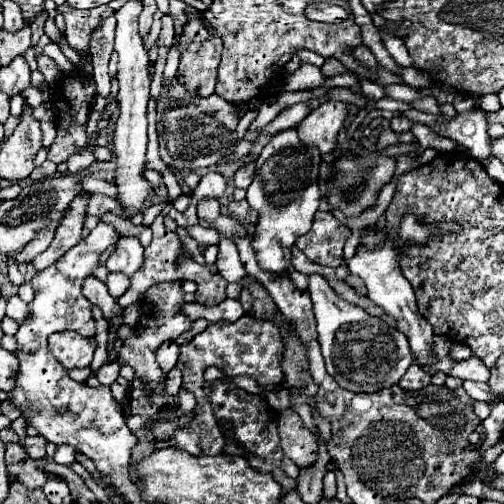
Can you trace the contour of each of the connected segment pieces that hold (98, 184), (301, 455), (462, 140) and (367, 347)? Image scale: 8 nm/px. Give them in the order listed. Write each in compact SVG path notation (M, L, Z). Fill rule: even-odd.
M89 175L81 176L80 184L83 190L88 191L90 193L100 193L105 194L111 198L116 198L117 189L115 185L111 182L107 182L104 180L93 178Z
M287 408L279 414L279 434L283 454L291 458L301 470L311 468L315 464L319 444L315 440L315 434L303 426L295 410Z
M414 108L401 111L401 115L409 118L413 122L429 126L433 132L439 136L451 138L453 142L465 146L473 158L479 162L487 160L491 156L491 138L487 134L487 120L489 114L481 108L475 108L465 114L455 114L451 120L443 118L441 114L425 114L417 112Z
M319 274L309 276L309 294L327 372L341 388L351 392L377 392L401 380L413 364L413 352L405 334L389 328L381 318L367 314L363 308L339 298Z

